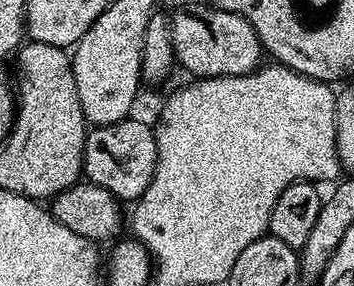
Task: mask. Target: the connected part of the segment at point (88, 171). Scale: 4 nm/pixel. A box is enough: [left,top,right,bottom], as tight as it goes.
[83,117,157,201]

